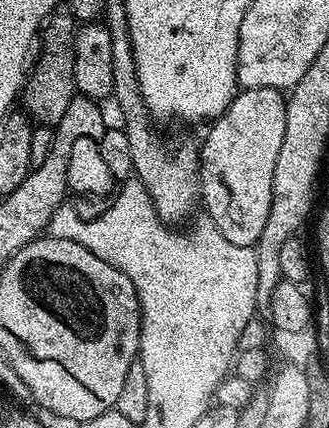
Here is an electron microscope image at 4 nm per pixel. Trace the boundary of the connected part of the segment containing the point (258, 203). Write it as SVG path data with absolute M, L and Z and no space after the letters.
M246 87L238 93L231 101L231 105L222 113L218 119L212 120L209 132L205 135L205 144L199 147L199 199L203 204L204 210L215 221L219 233L231 241L231 245L243 245L244 247L253 247L260 241L260 234L263 233L263 227L267 222L268 213L271 210L272 203L272 178L275 174L275 161L278 160L280 145L283 142L284 121L285 121L286 96L282 92L275 90L274 87Z

